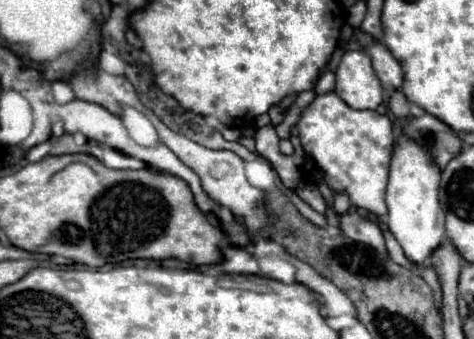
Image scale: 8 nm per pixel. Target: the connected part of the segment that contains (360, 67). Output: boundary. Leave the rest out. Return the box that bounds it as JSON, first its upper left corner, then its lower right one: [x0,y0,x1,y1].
[336,51,384,109]

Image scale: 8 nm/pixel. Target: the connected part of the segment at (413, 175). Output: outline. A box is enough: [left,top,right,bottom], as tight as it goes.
[386,137,444,265]

